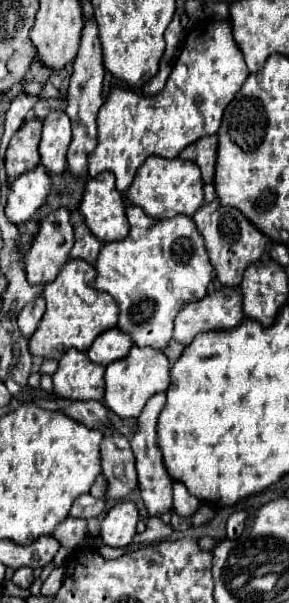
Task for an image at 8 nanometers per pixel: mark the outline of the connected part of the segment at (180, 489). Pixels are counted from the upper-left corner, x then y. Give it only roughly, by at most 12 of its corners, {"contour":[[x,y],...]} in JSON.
{"contour":[[174,483],[174,513],[192,517],[200,501]]}

